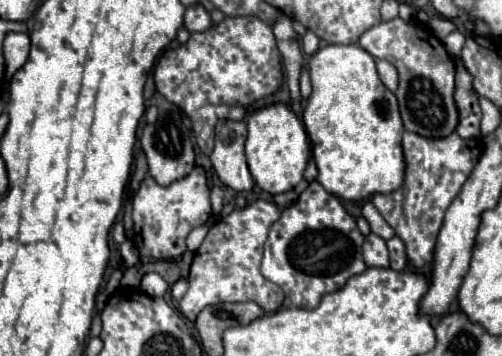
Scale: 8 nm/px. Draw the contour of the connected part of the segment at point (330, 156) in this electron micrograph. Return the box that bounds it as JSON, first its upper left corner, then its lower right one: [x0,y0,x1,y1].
[304,45,404,201]

